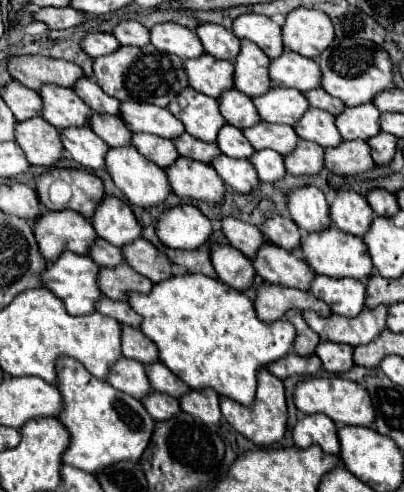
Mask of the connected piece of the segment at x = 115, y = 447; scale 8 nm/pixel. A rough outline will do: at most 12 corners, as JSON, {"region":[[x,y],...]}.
{"region":[[58,359],[64,463],[140,463],[156,419],[138,399]]}

